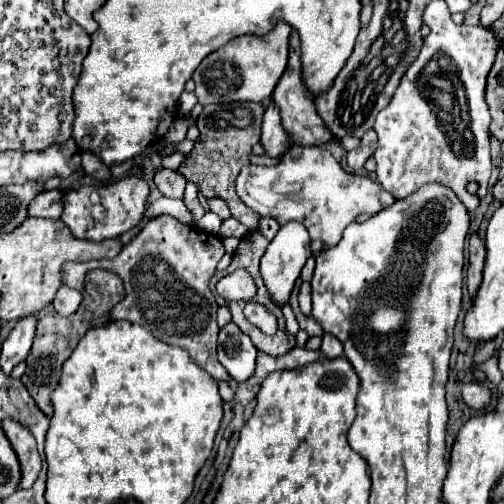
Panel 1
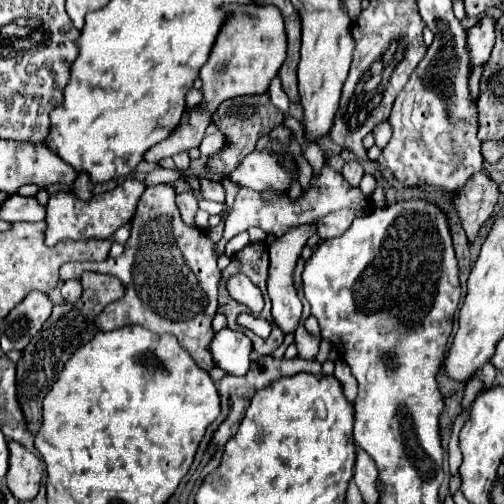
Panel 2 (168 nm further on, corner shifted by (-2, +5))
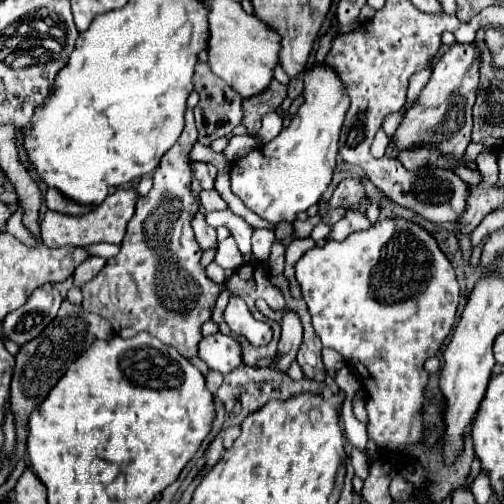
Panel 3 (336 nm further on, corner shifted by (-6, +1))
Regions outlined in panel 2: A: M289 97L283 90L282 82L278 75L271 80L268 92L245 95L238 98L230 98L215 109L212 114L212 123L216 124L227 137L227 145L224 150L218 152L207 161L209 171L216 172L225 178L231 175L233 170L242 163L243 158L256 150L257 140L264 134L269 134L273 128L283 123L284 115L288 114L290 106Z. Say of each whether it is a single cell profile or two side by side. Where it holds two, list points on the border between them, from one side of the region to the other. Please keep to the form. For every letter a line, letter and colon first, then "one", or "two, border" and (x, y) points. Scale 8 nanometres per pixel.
A: two, border (268, 92), (270, 102), (283, 115)

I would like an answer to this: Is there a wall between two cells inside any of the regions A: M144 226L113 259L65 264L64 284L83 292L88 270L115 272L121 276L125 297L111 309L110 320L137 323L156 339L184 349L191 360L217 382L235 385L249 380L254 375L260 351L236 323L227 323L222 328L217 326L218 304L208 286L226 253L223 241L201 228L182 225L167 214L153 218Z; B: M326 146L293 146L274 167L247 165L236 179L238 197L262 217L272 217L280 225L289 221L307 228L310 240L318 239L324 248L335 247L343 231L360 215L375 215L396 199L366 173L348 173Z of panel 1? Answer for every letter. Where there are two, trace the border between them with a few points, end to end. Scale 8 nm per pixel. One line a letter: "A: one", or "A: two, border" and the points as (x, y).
A: two, border (220, 328), (215, 347), (217, 359), (235, 383)
B: one

